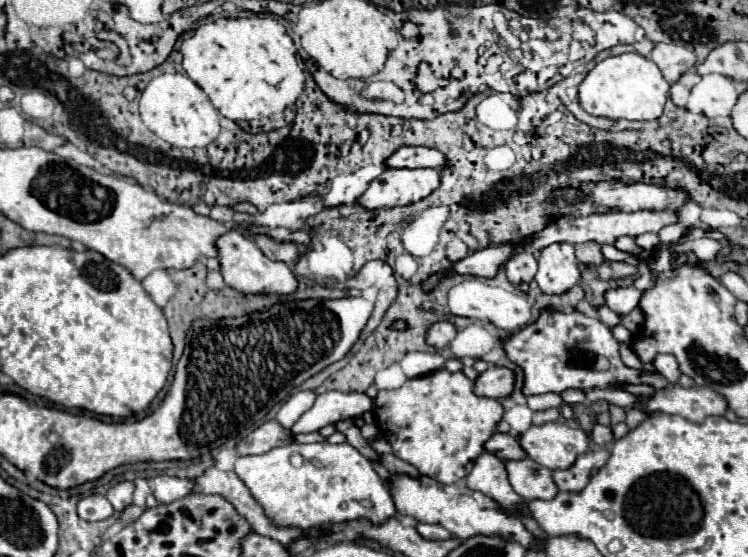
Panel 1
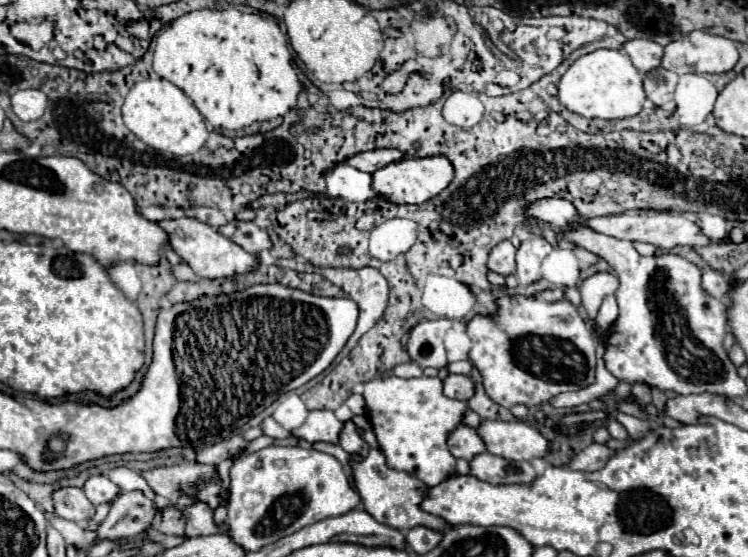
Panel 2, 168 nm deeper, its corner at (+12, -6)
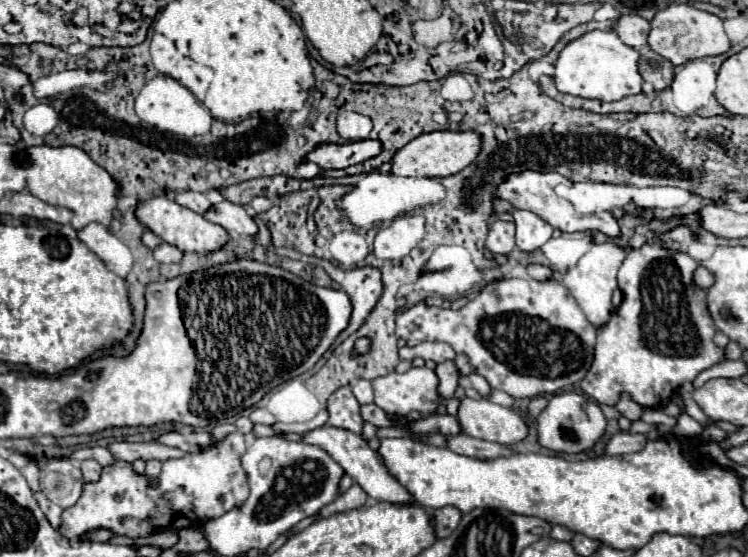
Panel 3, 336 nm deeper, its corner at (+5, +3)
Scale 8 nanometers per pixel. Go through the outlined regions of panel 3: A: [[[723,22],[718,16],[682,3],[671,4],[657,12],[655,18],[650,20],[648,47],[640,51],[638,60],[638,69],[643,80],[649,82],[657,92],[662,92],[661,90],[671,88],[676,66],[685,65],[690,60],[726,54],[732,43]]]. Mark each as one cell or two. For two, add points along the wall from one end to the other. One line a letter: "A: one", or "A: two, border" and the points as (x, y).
A: two, border (648, 47), (666, 57), (675, 66)

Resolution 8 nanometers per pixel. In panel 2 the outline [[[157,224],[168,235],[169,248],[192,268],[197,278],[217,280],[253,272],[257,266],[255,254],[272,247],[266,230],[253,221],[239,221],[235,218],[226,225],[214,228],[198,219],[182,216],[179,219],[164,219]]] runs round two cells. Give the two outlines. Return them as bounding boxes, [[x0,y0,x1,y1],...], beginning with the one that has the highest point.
[[157,216,257,279],[217,219,272,255]]

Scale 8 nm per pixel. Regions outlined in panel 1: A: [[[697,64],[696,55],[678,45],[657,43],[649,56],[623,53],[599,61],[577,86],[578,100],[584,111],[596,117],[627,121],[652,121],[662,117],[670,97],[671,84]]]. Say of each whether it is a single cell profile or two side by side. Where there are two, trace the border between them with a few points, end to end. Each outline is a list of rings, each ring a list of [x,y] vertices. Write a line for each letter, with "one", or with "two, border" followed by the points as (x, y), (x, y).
A: two, border (648, 56), (659, 70), (670, 84)

